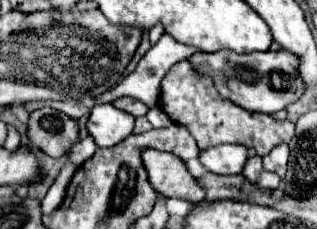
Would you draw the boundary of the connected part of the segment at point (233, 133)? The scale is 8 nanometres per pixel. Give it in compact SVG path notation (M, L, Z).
M181 61L173 65L167 75L161 81L161 97L157 107L167 113L167 117L173 123L179 123L189 129L189 133L195 137L199 149L213 147L219 143L233 143L233 145L245 145L247 149L255 149L257 155L265 157L277 143L287 143L293 139L295 125L291 121L279 121L265 113L251 113L241 109L229 99L223 99L209 75L201 75L193 69L189 61Z

